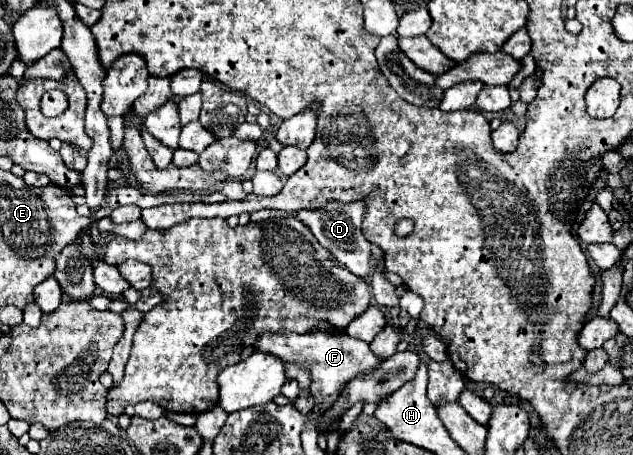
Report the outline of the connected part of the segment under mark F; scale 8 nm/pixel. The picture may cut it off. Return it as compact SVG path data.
M317 331L317 333L307 333L307 335L297 335L297 333L267 333L257 339L255 347L263 353L277 355L285 365L297 365L303 367L309 373L311 385L309 393L315 399L315 411L327 411L333 405L333 399L337 399L337 391L345 387L347 379L353 375L359 375L361 371L369 371L369 367L375 367L381 363L377 359L369 345L361 339L353 339L347 333L333 335L327 331Z

